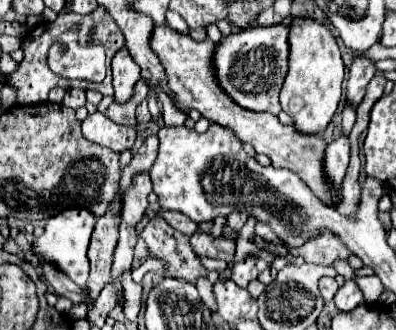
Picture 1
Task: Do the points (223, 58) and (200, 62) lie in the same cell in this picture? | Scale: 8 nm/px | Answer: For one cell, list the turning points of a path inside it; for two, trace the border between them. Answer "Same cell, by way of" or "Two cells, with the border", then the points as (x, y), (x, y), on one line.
Two cells, with the border (215, 44), (212, 65), (217, 86), (237, 106), (243, 107), (245, 110), (277, 115)

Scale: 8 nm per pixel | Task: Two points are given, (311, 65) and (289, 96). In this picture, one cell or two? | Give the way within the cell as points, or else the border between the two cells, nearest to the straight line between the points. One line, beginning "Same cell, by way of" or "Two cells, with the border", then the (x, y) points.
Same cell, by way of (298, 82)

